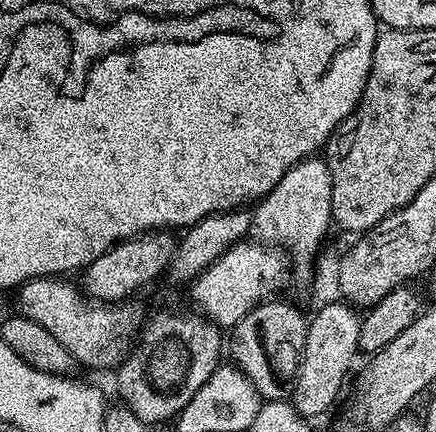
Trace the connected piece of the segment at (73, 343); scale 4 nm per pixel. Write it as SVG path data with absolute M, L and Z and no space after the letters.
M37 276L20 284L17 288L18 311L22 315L28 316L33 322L45 326L45 330L49 330L49 334L53 334L53 338L57 338L57 342L61 342L61 346L65 346L65 350L69 350L69 354L73 354L76 365L83 367L84 364L87 368L118 369L128 353L132 351L133 345L140 335L141 319L139 320L138 310L130 308L130 303L127 302L108 302L92 298L82 291L79 293L67 280L70 279L59 276Z

